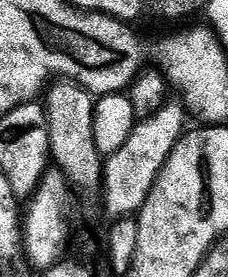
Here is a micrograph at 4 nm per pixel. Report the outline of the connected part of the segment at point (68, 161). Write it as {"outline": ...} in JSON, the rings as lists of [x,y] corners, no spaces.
{"outline":[[[60,79],[57,82],[57,85],[49,84],[42,97],[44,118],[48,120],[48,134],[52,148],[51,160],[55,168],[59,169],[73,186],[92,189],[96,185],[97,188],[104,175],[104,161],[98,147],[94,147],[96,101],[93,94],[71,79]]]}

